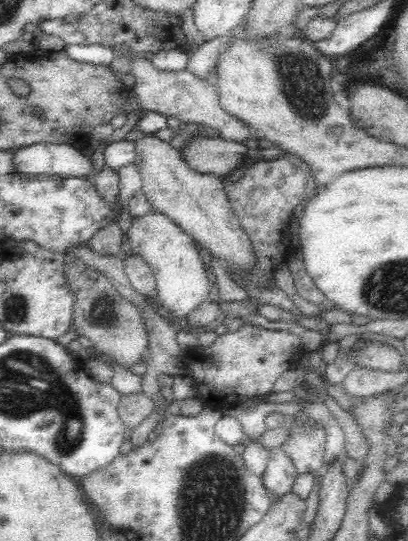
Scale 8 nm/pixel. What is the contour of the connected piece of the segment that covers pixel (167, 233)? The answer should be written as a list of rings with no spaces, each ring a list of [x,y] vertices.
[[[152,207],[148,213],[133,217],[132,225],[125,235],[131,253],[139,255],[154,274],[156,290],[164,308],[187,317],[192,308],[208,300],[210,279],[200,256],[200,249],[194,238],[174,223],[170,216]]]

